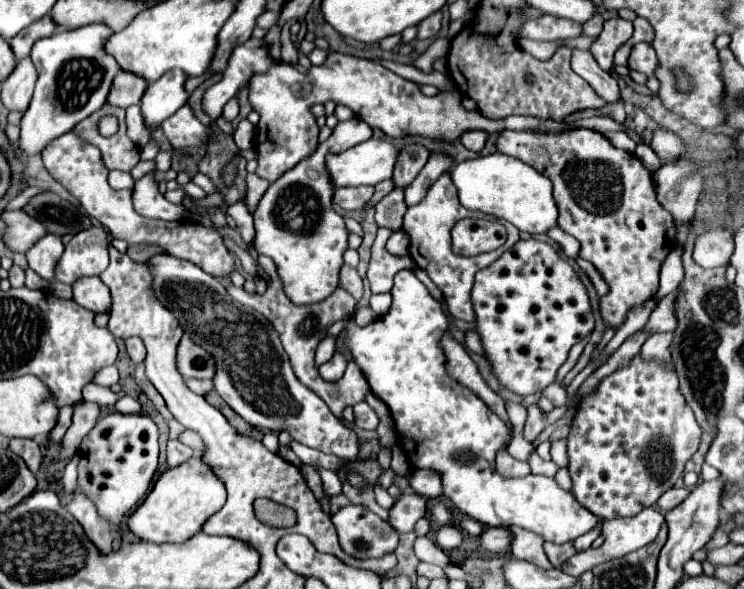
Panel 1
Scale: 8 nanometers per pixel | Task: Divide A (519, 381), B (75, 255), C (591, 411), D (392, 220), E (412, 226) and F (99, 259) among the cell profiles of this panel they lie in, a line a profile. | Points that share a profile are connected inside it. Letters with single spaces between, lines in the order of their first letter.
A
B F
C
D
E

